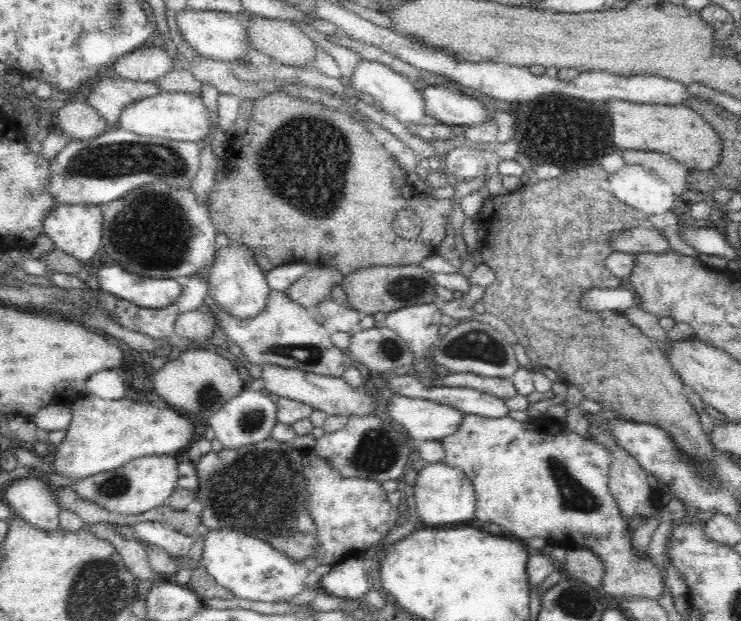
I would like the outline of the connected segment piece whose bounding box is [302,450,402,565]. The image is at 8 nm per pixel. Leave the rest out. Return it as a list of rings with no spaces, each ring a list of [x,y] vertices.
[[[312,450],[304,451],[304,475],[306,475],[306,500],[308,510],[318,528],[317,563],[338,564],[342,560],[365,553],[381,544],[384,535],[393,528],[402,512],[386,500],[387,492],[375,480],[346,478]]]

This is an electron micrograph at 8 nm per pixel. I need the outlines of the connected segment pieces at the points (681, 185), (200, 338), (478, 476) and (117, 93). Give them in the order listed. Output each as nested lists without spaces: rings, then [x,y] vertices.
[[[624,150],[622,155],[624,155],[625,163],[640,165],[654,171],[664,183],[672,188],[676,197],[686,190],[683,170],[678,168],[676,161],[667,154],[647,150]]]
[[[199,308],[183,312],[177,316],[174,323],[178,336],[191,345],[204,344],[207,338],[213,336],[214,320]]]
[[[463,414],[460,424],[451,435],[440,439],[445,450],[442,460],[451,467],[462,470],[473,482],[477,496],[474,518],[504,528],[506,536],[516,541],[542,538],[550,544],[565,548],[581,547],[592,550],[606,568],[602,580],[604,589],[614,598],[636,596],[656,600],[662,590],[670,592],[660,582],[662,575],[652,563],[651,558],[639,560],[632,555],[630,537],[625,526],[627,520],[620,514],[609,491],[612,451],[600,445],[594,437],[584,437],[571,431],[565,421],[546,416],[529,417],[518,421],[508,415],[490,418],[476,414]]]
[[[116,75],[114,78],[102,78],[88,92],[86,102],[98,110],[98,115],[106,121],[109,129],[116,126],[126,104],[134,104],[134,101],[156,94],[160,94],[160,89],[155,83],[127,80]]]

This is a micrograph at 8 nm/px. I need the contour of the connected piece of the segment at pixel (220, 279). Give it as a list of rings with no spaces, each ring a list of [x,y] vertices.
[[[234,242],[231,247],[227,246],[216,250],[215,255],[217,256],[217,261],[213,265],[207,282],[207,296],[214,301],[215,306],[238,320],[250,320],[250,318],[256,318],[256,316],[260,316],[262,312],[266,312],[268,300],[273,290],[266,282],[265,272],[255,263],[255,260],[253,260],[253,252],[241,243]]]

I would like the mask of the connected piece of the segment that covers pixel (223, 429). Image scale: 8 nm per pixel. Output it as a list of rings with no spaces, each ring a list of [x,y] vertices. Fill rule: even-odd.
[[[243,388],[236,396],[225,402],[218,412],[210,416],[208,423],[211,424],[216,438],[222,442],[223,447],[238,448],[271,436],[272,427],[277,423],[276,407],[268,395]]]

